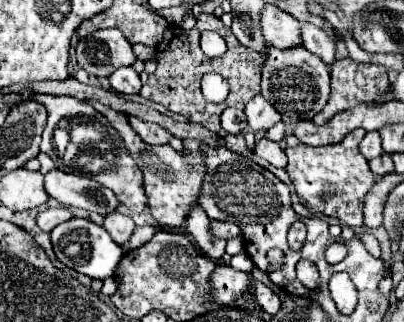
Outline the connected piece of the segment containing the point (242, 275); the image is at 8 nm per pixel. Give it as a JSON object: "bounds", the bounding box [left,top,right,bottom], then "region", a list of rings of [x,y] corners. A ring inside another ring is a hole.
{"bounds":[210,264,250,306],"region":[[[220,264],[216,268],[216,272],[212,274],[210,286],[212,286],[214,300],[220,302],[220,304],[230,306],[248,290],[250,274],[248,272],[238,272],[238,270],[232,270],[226,264]]]}

